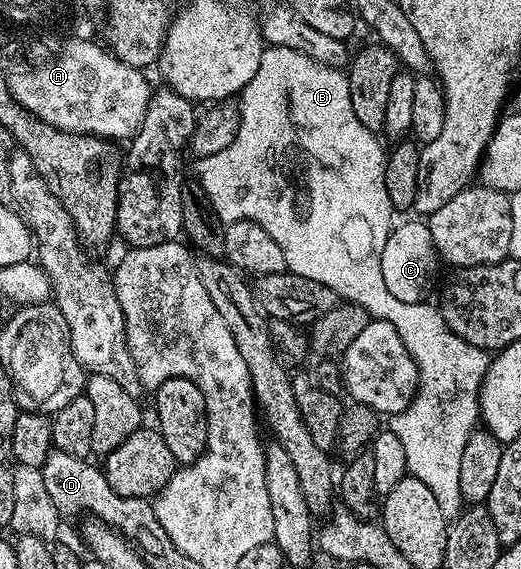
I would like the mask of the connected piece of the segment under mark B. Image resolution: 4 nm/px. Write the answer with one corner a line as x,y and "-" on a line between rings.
268,46
261,57
261,65
257,65
257,73
253,73
253,81
249,81
249,85
243,87
241,94
238,96
237,104
239,128
237,129
236,139
221,153
213,153
212,156
204,158
198,164
200,167
197,182
205,189
209,201
222,223
226,225
236,223
239,219
251,219
257,225
261,225
261,229
265,229
269,233
269,237
273,237
273,241
277,241
277,245
281,245
281,253
285,253
287,271
290,274
309,277
313,281
321,281
321,285
329,285
329,289
336,291
340,300
361,305
371,319
384,319
390,325
396,327
398,336
401,337
405,343
405,348
408,349
413,361
419,367
419,388
418,394
405,411
390,416
389,430
399,438
401,445
405,445
405,461
409,474
414,479
418,475
423,475
423,481
427,479
425,485
431,483
429,490
433,492
433,497
437,497
437,505
441,505
441,513
448,521
456,520
465,507
461,497
461,485
459,484
461,453
465,449
465,441
469,441
469,433
476,430
477,424
480,422
479,390
487,372
489,355
488,352
482,351
477,345
469,345
469,341
457,337
457,333
453,333
453,329
449,329
445,317
439,312
439,308
434,302
406,303
405,301
397,301
397,297
393,297
383,287
381,253
385,253
385,241
390,237
393,230
393,222
391,223
393,208
389,201
389,189
385,189
387,155
385,154
385,147
383,151
382,145
379,144
380,136
376,132
365,129
365,125
361,125
361,121
357,121
357,113
353,113
353,101
351,100
351,90
346,74
336,67
321,65
317,61
313,61
313,57
305,57
305,53
301,53
297,49

